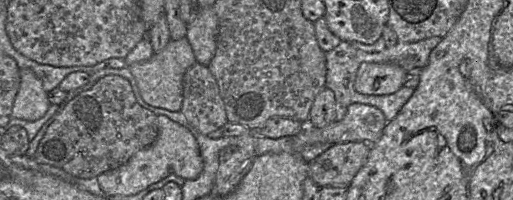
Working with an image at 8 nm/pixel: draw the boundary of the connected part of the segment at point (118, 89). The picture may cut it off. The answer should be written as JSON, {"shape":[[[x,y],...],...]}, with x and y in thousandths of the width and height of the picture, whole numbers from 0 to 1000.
{"shape":[[[209,375],[187,405],[173,450],[156,465],[138,450],[131,465],[129,495],[101,585],[66,795],[76,815],[125,845],[146,885],[189,890],[191,875],[250,810],[269,755],[296,725],[306,680],[306,575],[267,510],[248,395],[230,375]]]}

